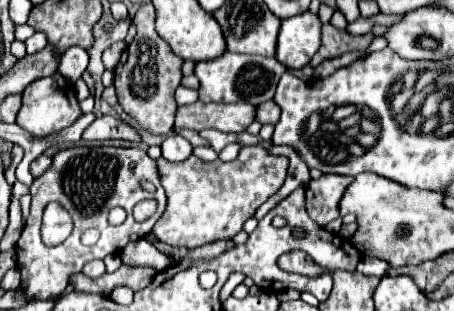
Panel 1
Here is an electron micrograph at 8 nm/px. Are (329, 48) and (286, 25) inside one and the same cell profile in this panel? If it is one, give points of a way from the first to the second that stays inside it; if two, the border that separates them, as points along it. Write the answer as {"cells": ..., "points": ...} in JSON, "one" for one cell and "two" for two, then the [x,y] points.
{"cells":"two","points":[[309,65],[311,58],[315,55],[315,52],[319,51],[319,46],[321,46],[322,24]]}

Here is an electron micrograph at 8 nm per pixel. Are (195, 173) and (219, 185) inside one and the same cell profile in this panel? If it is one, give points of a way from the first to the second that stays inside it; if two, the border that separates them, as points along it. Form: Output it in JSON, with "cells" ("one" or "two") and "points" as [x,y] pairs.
{"cells":"one","points":[[208,174]]}

